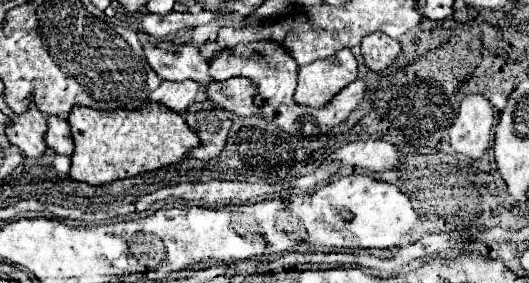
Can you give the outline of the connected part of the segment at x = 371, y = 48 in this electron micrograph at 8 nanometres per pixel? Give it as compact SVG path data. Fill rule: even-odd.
M371 33L369 37L365 37L365 41L361 41L361 55L371 71L381 71L389 67L399 51L399 43L385 37L383 33Z

